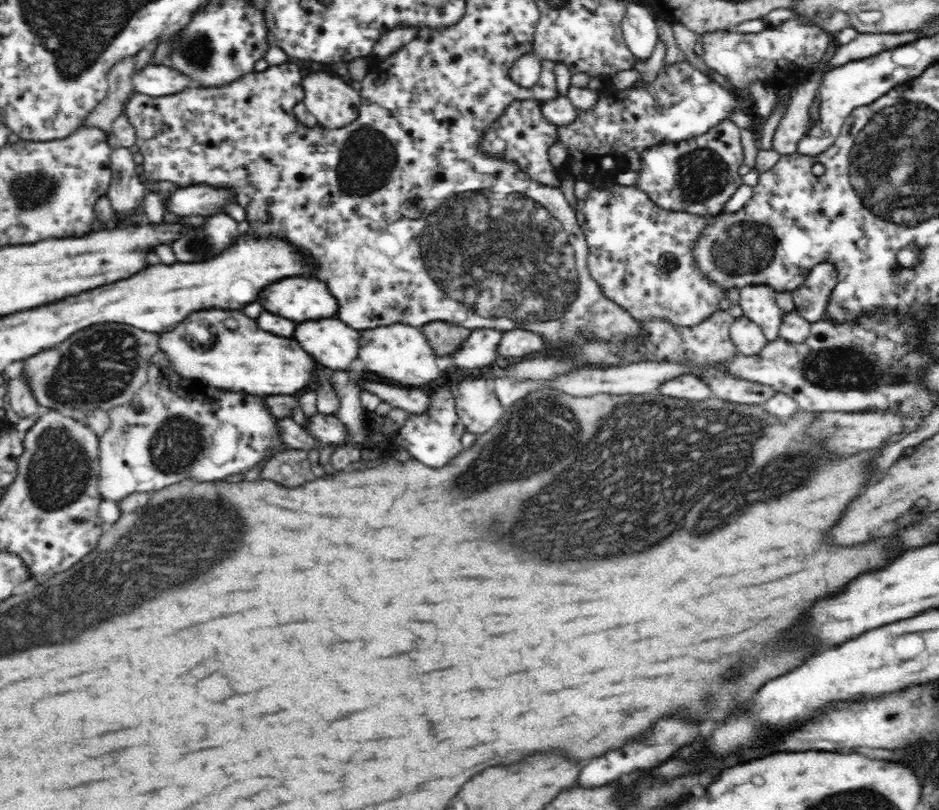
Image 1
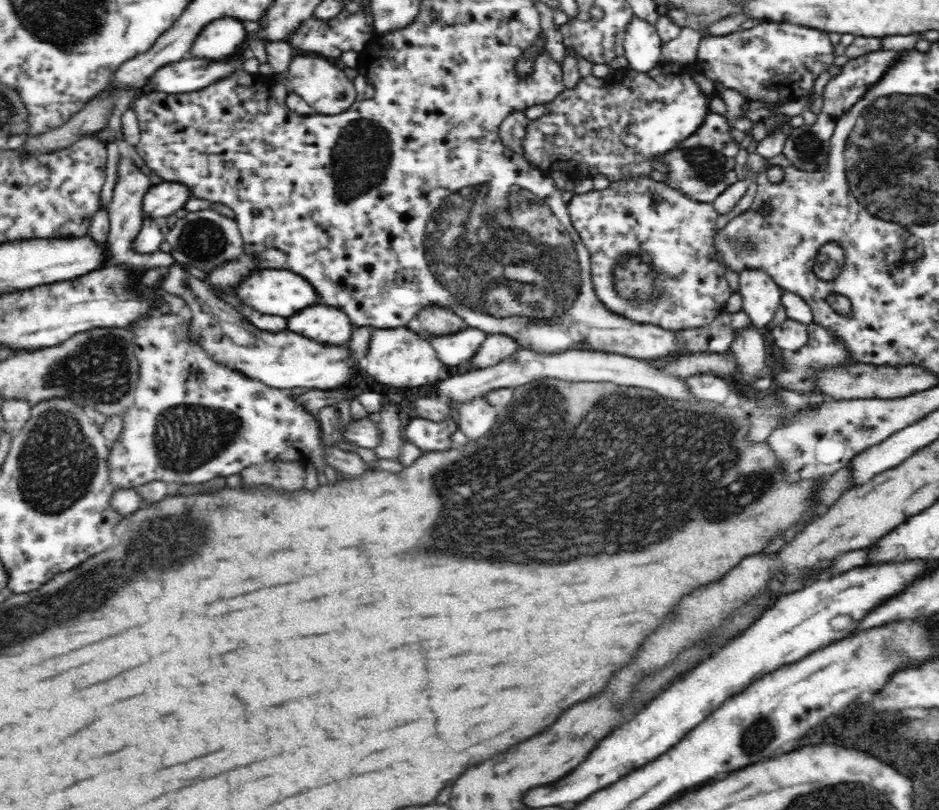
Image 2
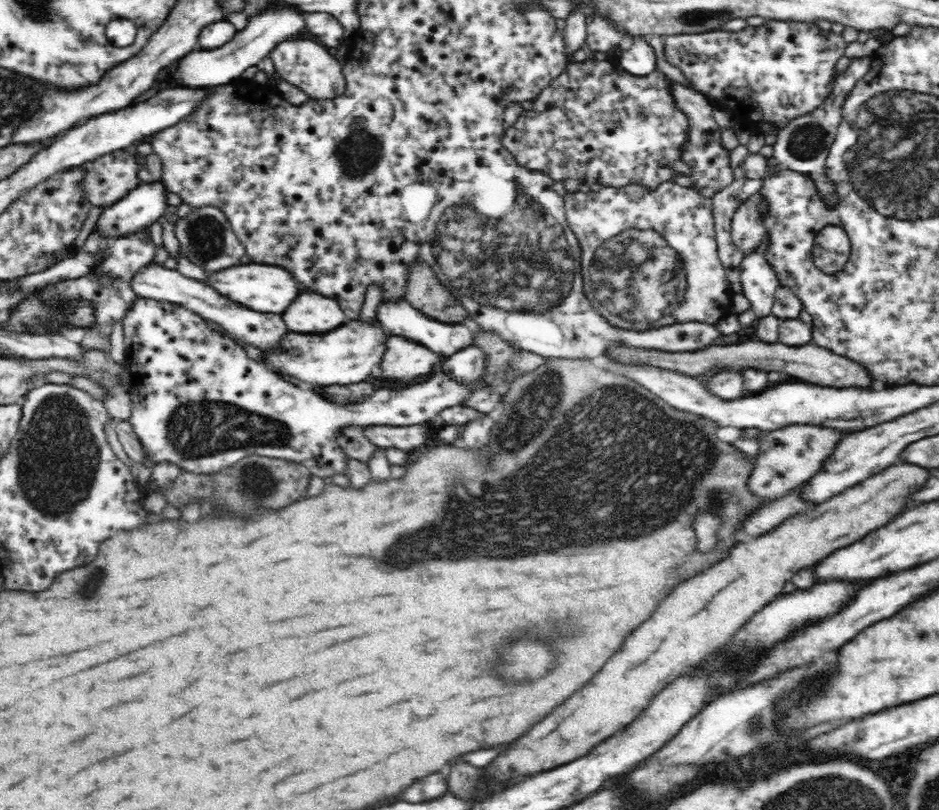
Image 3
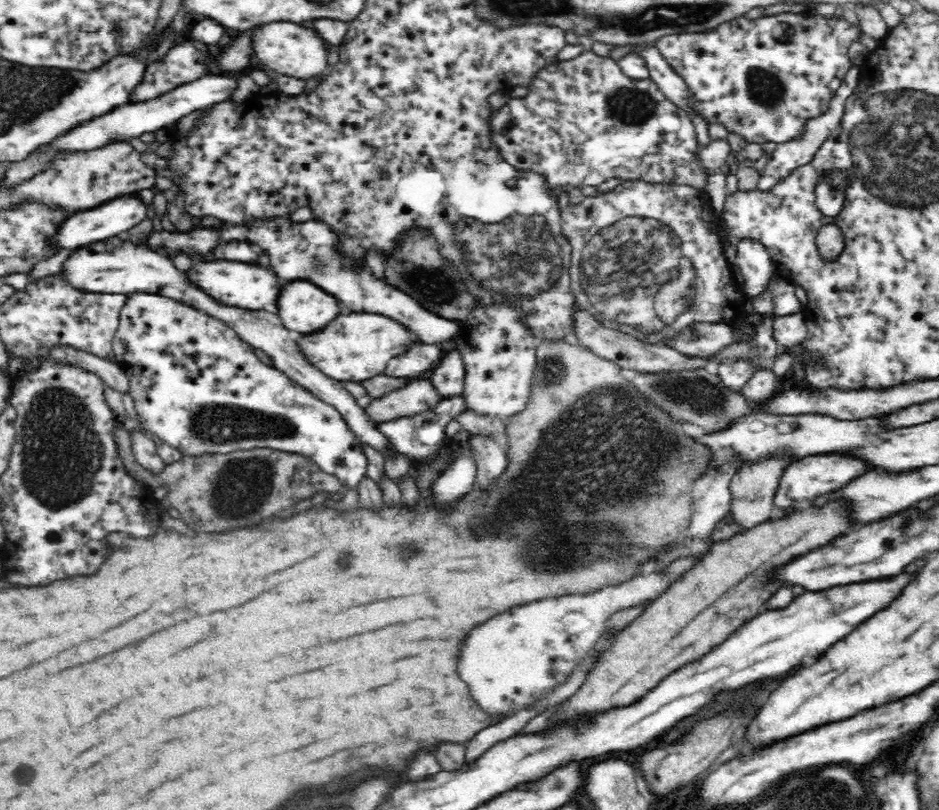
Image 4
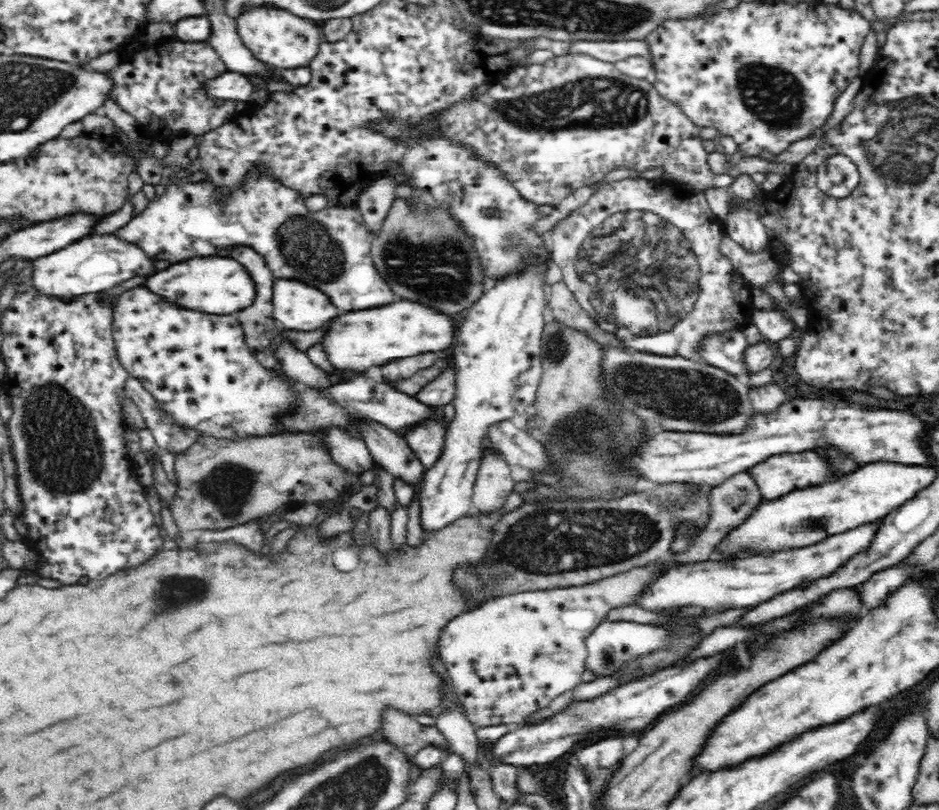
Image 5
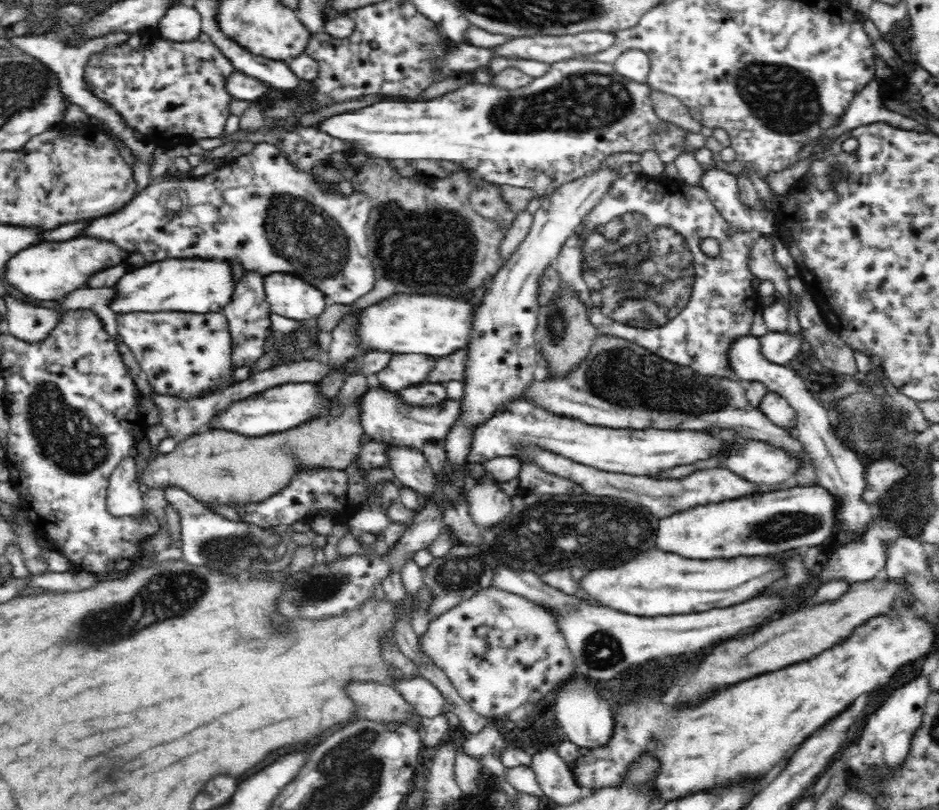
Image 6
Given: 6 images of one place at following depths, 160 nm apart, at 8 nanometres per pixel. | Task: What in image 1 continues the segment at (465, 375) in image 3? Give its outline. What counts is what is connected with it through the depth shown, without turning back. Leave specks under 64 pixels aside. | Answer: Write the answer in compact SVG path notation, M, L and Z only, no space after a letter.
M514 329L503 332L501 337L497 353L502 358L518 358L547 351L544 341L534 332Z

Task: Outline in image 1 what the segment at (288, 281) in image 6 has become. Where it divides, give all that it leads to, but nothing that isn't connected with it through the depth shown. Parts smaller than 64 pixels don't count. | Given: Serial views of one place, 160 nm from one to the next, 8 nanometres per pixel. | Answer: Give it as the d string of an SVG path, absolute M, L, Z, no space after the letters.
M338 318L304 320L296 324L294 336L329 371L344 370L358 357L360 332Z

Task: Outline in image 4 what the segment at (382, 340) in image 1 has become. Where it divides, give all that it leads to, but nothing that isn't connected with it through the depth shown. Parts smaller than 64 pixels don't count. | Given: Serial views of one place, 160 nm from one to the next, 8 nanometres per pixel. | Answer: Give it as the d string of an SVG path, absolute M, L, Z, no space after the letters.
M420 344L414 352L406 352L406 356L390 359L384 369L389 377L418 377L426 370L434 369L442 358L442 350L434 344Z

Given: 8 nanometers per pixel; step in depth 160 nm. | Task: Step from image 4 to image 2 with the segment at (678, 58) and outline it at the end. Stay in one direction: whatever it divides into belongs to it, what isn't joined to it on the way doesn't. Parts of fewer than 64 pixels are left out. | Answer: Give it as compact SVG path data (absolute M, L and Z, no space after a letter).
M764 21L750 29L724 36L701 38L696 60L689 67L722 88L736 90L740 96L768 106L782 106L802 100L820 74L834 66L836 50L828 32L797 24Z

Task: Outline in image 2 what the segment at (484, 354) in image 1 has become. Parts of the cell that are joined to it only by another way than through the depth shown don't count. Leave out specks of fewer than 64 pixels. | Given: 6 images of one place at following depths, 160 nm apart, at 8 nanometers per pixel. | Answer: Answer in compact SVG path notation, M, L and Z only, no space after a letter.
M466 327L466 330L454 334L426 334L420 332L426 341L432 344L435 354L443 364L457 367L465 363L486 340L486 334L481 330Z

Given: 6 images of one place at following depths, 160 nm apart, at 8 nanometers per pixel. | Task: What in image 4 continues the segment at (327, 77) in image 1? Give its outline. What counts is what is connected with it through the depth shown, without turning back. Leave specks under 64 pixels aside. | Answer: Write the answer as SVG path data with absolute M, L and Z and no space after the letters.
M273 20L267 23L257 24L249 31L251 50L254 52L254 62L260 62L264 66L284 73L285 76L310 80L322 79L328 76L328 50L325 40L318 36L316 30L307 28L302 22L295 23L289 20Z

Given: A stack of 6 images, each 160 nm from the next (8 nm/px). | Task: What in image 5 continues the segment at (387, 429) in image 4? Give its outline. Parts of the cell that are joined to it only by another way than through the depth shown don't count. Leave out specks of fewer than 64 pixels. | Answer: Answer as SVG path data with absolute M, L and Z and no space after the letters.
M440 416L440 420L418 424L404 434L404 439L427 469L432 468L442 454L446 424Z

